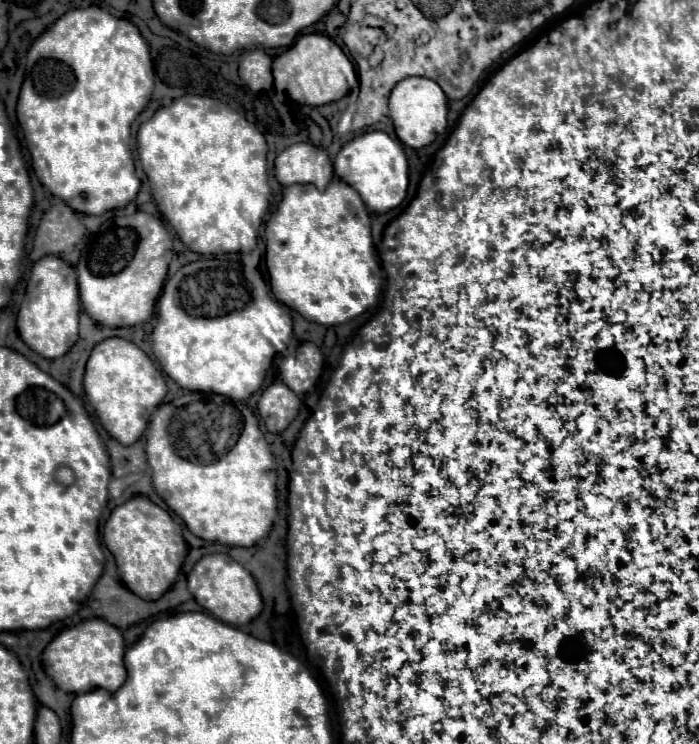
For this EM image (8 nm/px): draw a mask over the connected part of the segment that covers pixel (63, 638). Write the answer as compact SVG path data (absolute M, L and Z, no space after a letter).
M91 618L57 634L43 650L43 664L47 676L65 692L89 692L93 688L105 688L113 692L127 678L123 654L125 640L121 632L101 618Z

